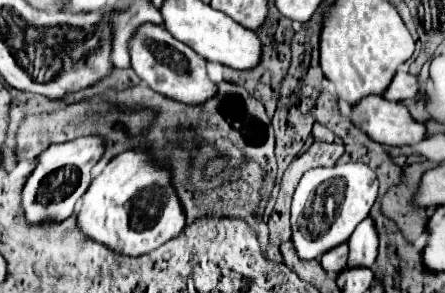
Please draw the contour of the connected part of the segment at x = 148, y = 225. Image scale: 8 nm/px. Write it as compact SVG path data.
M146 146L130 148L110 160L110 164L96 176L86 190L86 194L76 204L78 226L86 236L114 248L116 252L126 252L128 256L142 256L142 252L150 252L162 246L166 240L178 236L178 232L186 224L186 214L180 204L180 198L172 186L172 170L170 166L160 164Z

